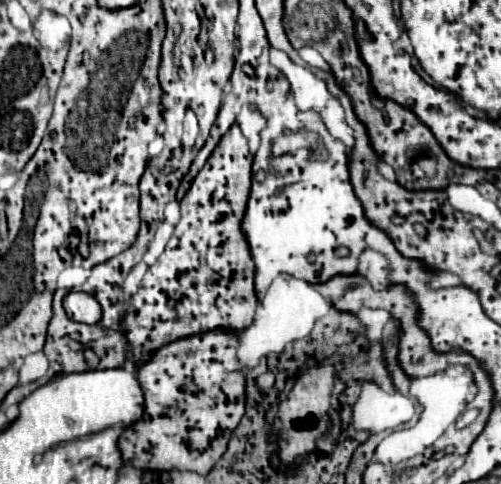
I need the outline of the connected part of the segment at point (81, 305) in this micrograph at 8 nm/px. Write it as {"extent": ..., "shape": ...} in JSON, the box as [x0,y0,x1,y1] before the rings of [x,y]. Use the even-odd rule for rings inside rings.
{"extent":[63,291,101,323],"shape":[[[71,291],[65,299],[63,299],[63,307],[69,319],[77,321],[77,323],[97,323],[101,319],[101,305],[97,303],[95,297],[87,295],[87,293],[75,293]]]}

